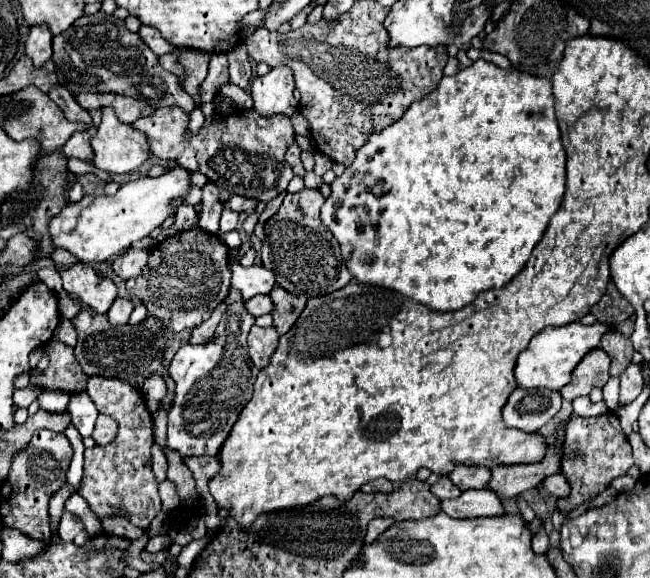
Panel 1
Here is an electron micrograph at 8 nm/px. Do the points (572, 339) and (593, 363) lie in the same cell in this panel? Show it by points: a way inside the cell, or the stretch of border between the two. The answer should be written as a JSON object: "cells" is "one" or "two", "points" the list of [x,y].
{"cells":"two","points":[[560,390],[571,381],[575,367],[587,356],[587,353],[594,352],[595,349],[600,348]]}

